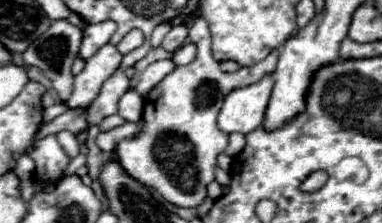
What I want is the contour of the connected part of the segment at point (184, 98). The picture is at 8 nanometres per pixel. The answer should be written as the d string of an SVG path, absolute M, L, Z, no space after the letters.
M196 17L190 25L188 39L198 47L196 59L184 67L170 71L144 99L144 127L134 139L118 143L118 159L122 169L136 177L142 185L156 189L176 207L198 207L206 197L206 185L214 179L216 157L228 145L228 135L218 129L216 117L224 97L236 89L260 81L276 69L276 49L260 63L242 67L236 73L224 73L212 57L210 30L204 17Z

